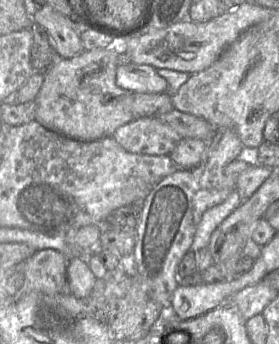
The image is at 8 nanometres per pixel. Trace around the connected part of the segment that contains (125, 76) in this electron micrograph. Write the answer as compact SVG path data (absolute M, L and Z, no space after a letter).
M134 62L118 65L116 84L120 88L133 93L167 93L168 91L168 82L157 73L156 68L147 64L136 64Z

